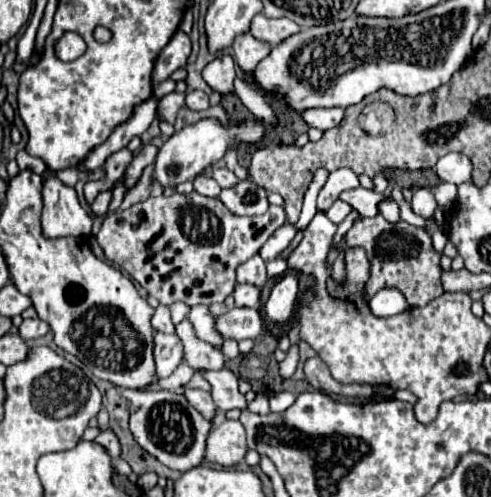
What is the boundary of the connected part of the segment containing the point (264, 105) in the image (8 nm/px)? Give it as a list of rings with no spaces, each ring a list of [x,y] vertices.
[[[240,78],[234,80],[235,93],[253,115],[267,125],[276,126],[278,118],[266,99]]]

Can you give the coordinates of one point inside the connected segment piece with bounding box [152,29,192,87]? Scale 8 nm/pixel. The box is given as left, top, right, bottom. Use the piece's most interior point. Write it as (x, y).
(175, 54)

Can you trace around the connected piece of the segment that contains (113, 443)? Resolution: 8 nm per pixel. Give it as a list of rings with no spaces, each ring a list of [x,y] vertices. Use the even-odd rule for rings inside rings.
[[[112,429],[102,431],[102,433],[96,437],[96,443],[100,443],[102,447],[106,447],[106,449],[108,449],[108,453],[110,453],[114,459],[116,459],[116,457],[120,457],[120,453],[122,453],[120,441],[118,441],[118,437],[116,437],[116,433],[114,433]]]

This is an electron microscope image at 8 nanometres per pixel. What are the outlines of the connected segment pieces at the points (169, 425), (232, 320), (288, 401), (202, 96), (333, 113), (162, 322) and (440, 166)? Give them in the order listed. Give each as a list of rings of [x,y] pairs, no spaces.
[[[126,389],[124,397],[130,401],[130,431],[144,451],[154,455],[160,463],[176,471],[188,471],[200,465],[206,451],[206,437],[210,421],[186,401],[184,395],[174,391],[132,391]]]
[[[234,307],[224,315],[216,317],[216,331],[224,339],[234,339],[234,341],[256,339],[262,333],[266,333],[266,323],[258,309]]]
[[[288,391],[276,393],[276,395],[270,397],[270,411],[282,413],[282,411],[286,411],[294,401],[296,401],[296,395],[292,395],[292,393],[288,393]]]
[[[192,91],[186,95],[186,105],[194,111],[208,109],[208,95],[204,91]]]
[[[342,107],[306,109],[306,111],[302,113],[304,121],[306,121],[310,127],[318,127],[320,131],[326,131],[326,129],[336,127],[336,125],[342,121],[342,115],[344,115],[344,109],[342,109]]]
[[[166,305],[156,307],[156,313],[152,317],[152,327],[156,331],[162,331],[162,333],[172,333],[174,331],[174,323],[170,319],[170,309]]]
[[[446,153],[436,163],[436,175],[440,181],[448,181],[454,185],[470,181],[472,175],[472,163],[462,153]]]

